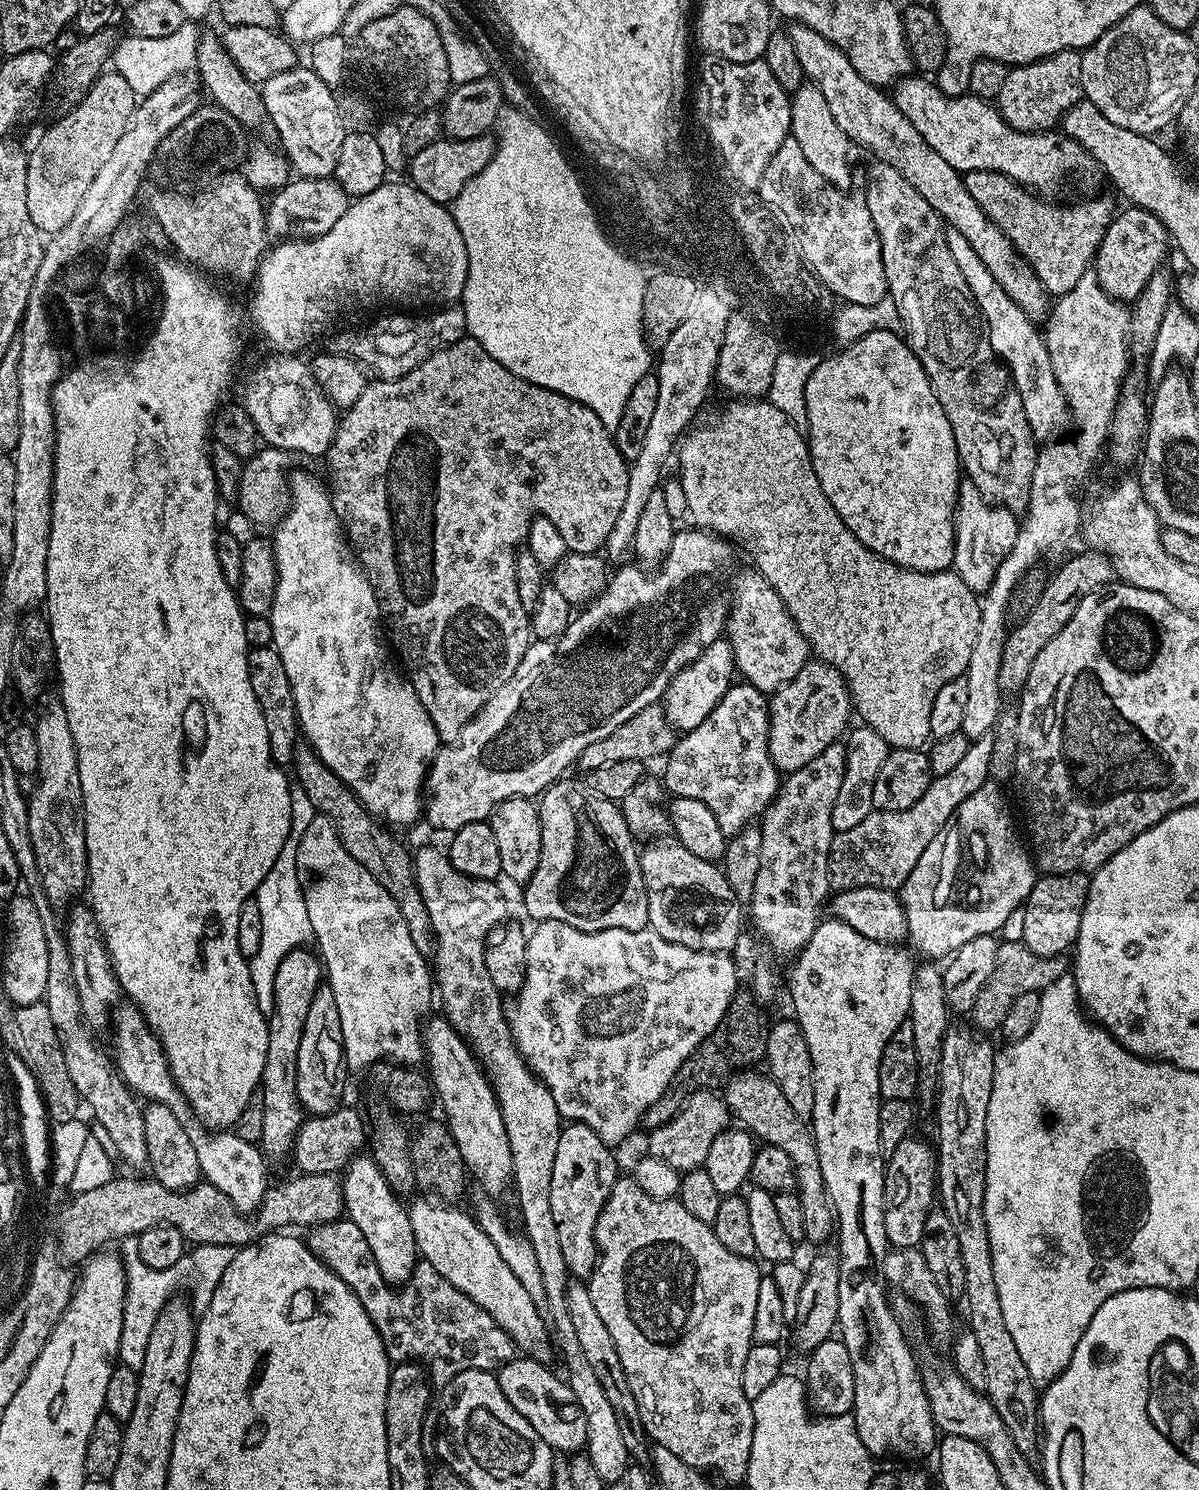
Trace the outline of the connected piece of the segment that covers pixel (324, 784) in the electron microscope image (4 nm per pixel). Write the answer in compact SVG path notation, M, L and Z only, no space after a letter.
M306 742L299 743L292 755L294 772L299 782L299 789L306 794L313 809L328 817L339 834L339 840L346 847L356 862L360 862L366 870L373 874L374 878L382 884L382 888L396 902L402 911L402 918L406 922L407 929L414 941L414 946L420 952L430 954L435 951L435 937L429 926L429 911L417 888L415 878L415 865L410 852L406 852L403 846L390 835L381 823L375 820L370 812L365 810L359 799L338 779Z

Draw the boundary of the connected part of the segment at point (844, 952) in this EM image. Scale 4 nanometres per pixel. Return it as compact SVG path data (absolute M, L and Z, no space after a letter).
M821 919L810 942L791 961L788 988L792 991L792 1008L796 1011L794 1019L806 1038L806 1046L810 1046L810 1062L814 1066L814 1110L810 1131L820 1155L828 1198L836 1214L838 1240L840 1236L838 1336L846 1350L850 1350L850 1366L854 1366L854 1406L850 1414L856 1419L862 1446L866 1446L873 1457L905 1456L908 1460L916 1460L937 1451L938 1429L924 1389L921 1365L916 1365L916 1356L904 1337L904 1328L888 1305L889 1289L881 1272L890 1245L884 1225L886 1160L879 1146L878 1062L882 1062L882 1050L886 1050L890 1034L908 1019L910 990L917 965L912 964L911 954L903 952L903 947L855 934L844 937L844 934L846 927L842 921Z

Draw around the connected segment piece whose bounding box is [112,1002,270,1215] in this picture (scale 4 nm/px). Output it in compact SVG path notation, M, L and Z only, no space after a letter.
M130 1002L123 1004L115 1009L112 1017L112 1056L118 1073L135 1095L145 1101L167 1106L173 1111L197 1151L203 1179L230 1198L238 1211L251 1215L259 1207L270 1187L265 1153L257 1145L242 1140L233 1131L208 1129L196 1119L188 1100L173 1080L161 1043L145 1022L140 1009Z

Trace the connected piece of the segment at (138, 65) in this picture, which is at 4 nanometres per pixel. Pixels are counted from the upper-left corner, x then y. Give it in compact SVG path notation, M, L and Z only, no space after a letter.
M186 20L178 30L163 38L121 37L110 59L113 69L122 74L138 98L149 96L162 83L193 73L197 64L197 44L200 28L195 21Z

